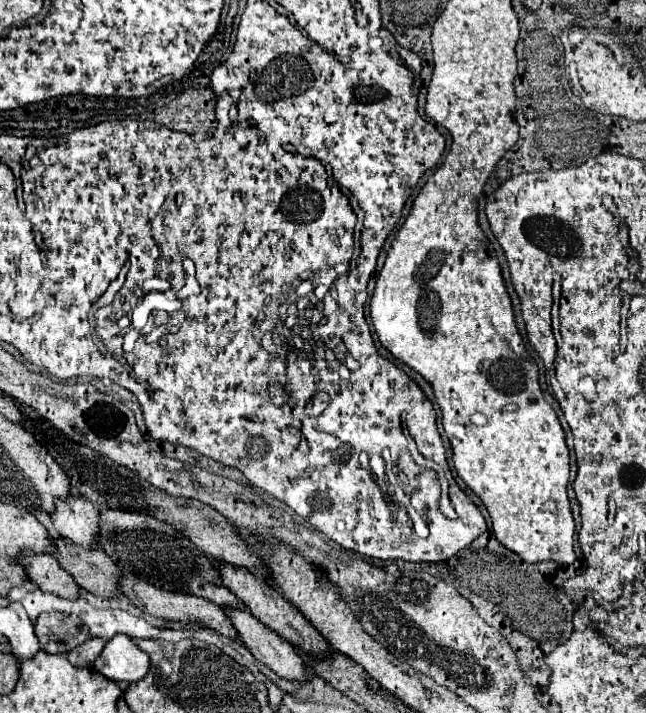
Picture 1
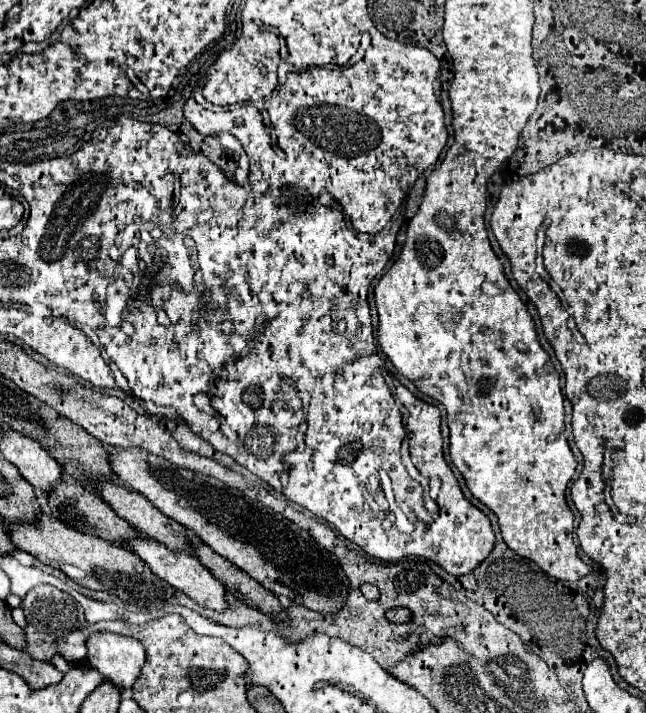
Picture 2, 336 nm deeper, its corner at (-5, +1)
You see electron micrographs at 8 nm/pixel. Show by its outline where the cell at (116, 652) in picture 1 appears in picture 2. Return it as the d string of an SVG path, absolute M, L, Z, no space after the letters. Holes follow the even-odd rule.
M97 632L89 638L87 650L89 664L119 688L131 688L141 676L145 648L129 636Z

